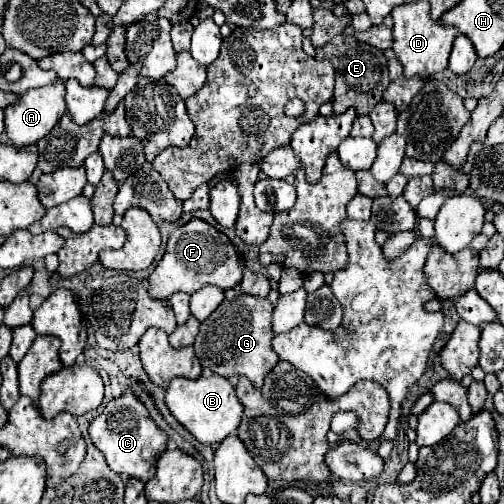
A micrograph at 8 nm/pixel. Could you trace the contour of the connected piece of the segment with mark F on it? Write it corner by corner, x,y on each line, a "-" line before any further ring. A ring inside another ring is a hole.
193,218
171,232
165,254
157,264
157,268
153,270
153,274
149,276
149,296
167,300
175,292
191,294
207,284
229,290
241,284
241,278
243,278
243,260
233,242
211,224

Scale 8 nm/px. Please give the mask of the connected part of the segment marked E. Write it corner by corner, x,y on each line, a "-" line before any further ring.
339,34
329,44
317,50
315,60
329,60
335,68
335,94
333,94
333,114
343,114
347,108
355,108
359,116
369,114
375,104
381,102
385,88
389,86
387,58
381,50
361,44
351,34

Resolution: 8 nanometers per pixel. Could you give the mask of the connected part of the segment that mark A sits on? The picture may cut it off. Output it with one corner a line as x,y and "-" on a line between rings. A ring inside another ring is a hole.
59,80
51,86
33,88
19,96
17,102
9,104
9,108
5,108
5,132
13,146
29,146
41,140
45,134
49,134
63,114
65,114
65,88
63,82

